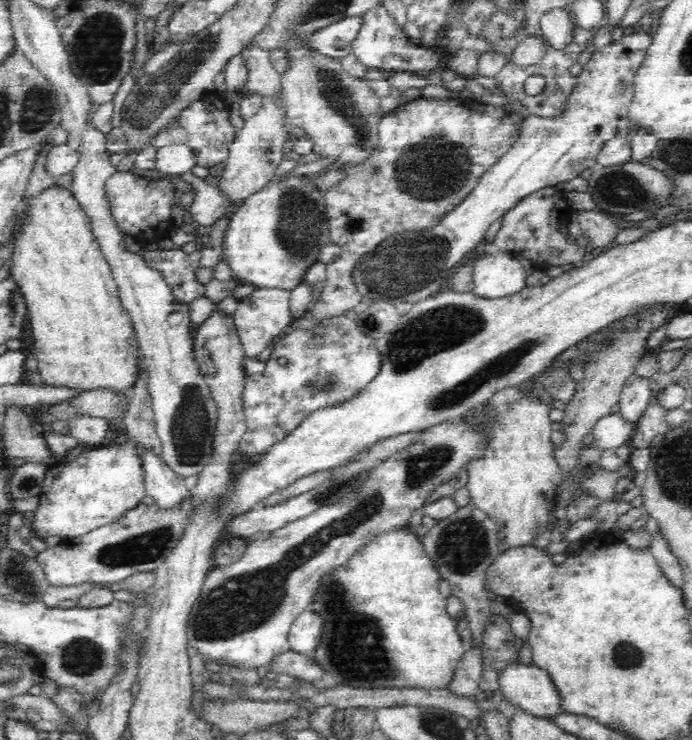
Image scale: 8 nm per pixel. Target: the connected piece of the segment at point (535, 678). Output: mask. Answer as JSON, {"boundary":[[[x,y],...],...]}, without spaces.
{"boundary":[[[533,663],[521,664],[506,668],[500,676],[500,685],[504,695],[510,699],[512,704],[522,707],[524,710],[531,712],[539,717],[552,717],[553,719],[564,712],[562,705],[562,695],[550,675],[539,668],[536,668]]]}

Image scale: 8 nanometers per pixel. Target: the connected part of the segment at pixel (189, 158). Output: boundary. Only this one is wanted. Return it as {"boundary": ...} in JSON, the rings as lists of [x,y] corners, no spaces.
{"boundary":[[[170,143],[157,150],[156,169],[182,175],[198,166],[198,149],[188,143]]]}

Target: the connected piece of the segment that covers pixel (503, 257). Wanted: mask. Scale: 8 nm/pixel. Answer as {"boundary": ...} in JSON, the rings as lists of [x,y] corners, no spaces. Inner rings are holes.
{"boundary":[[[493,243],[470,265],[472,290],[482,296],[494,298],[509,295],[522,288],[526,275],[520,258],[513,250]]]}

